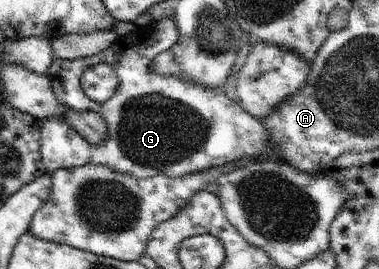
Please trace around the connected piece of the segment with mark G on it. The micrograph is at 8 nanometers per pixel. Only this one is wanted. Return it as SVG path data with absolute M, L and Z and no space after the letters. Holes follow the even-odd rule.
M170 17L165 19L154 20L150 24L147 24L147 39L125 39L124 37L119 37L119 40L115 42L109 49L103 50L101 53L98 53L94 56L89 56L87 58L79 58L76 60L61 60L54 59L53 63L47 68L46 74L49 76L51 85L53 86L56 96L65 103L66 106L72 107L75 111L92 111L102 115L104 120L108 123L108 139L103 146L95 147L91 146L89 142L85 141L84 137L81 137L72 127L69 127L64 122L58 122L55 120L43 121L41 130L41 139L40 139L40 152L42 161L41 164L44 166L47 174L54 174L57 170L63 168L72 168L77 166L84 166L87 164L107 166L113 171L117 171L122 174L127 174L139 179L143 178L152 178L153 176L169 176L170 178L183 178L186 175L194 174L195 172L205 172L211 168L218 168L219 166L224 166L227 163L238 162L244 158L250 158L255 160L257 157L261 158L264 156L264 159L261 161L275 160L279 163L286 163L283 159L278 159L274 148L276 145L270 140L270 135L265 129L265 125L256 120L253 116L250 116L239 104L229 99L222 88L210 88L202 86L199 82L196 82L194 79L184 78L183 76L163 76L156 73L153 73L149 69L149 64L160 54L169 43L174 42L176 39L179 39L179 32L177 29L177 24ZM99 63L107 63L107 65L112 65L114 67L115 73L117 74L119 85L117 86L116 92L105 101L105 103L93 101L88 92L82 88L81 76L88 67L96 66Z

